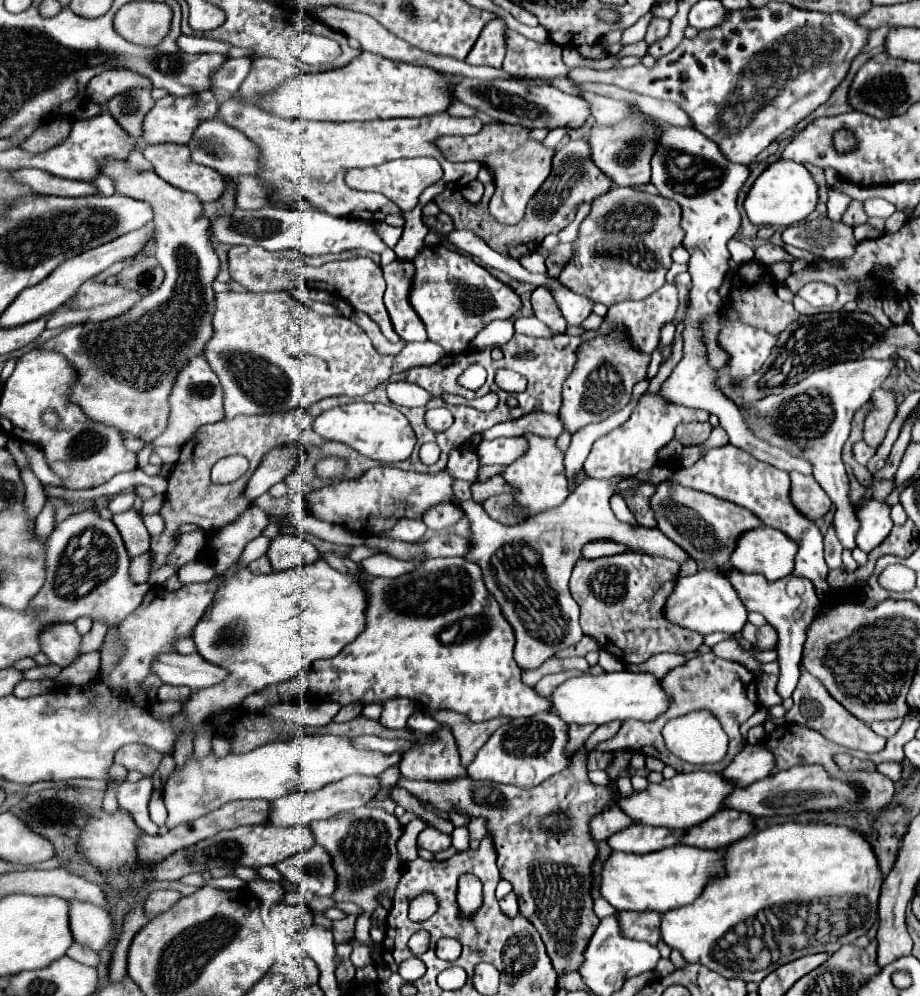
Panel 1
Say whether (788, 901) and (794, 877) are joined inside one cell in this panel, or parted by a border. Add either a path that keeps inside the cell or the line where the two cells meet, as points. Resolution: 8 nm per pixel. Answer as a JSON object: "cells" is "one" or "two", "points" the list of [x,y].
{"cells":"one","points":[[787,889]]}

